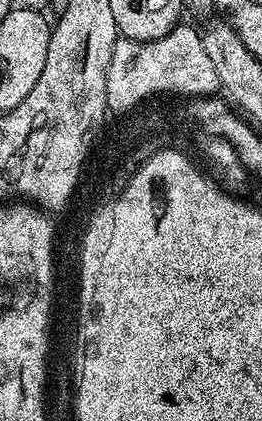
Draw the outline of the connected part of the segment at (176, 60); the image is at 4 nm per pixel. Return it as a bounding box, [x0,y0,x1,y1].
[106,23,219,109]

